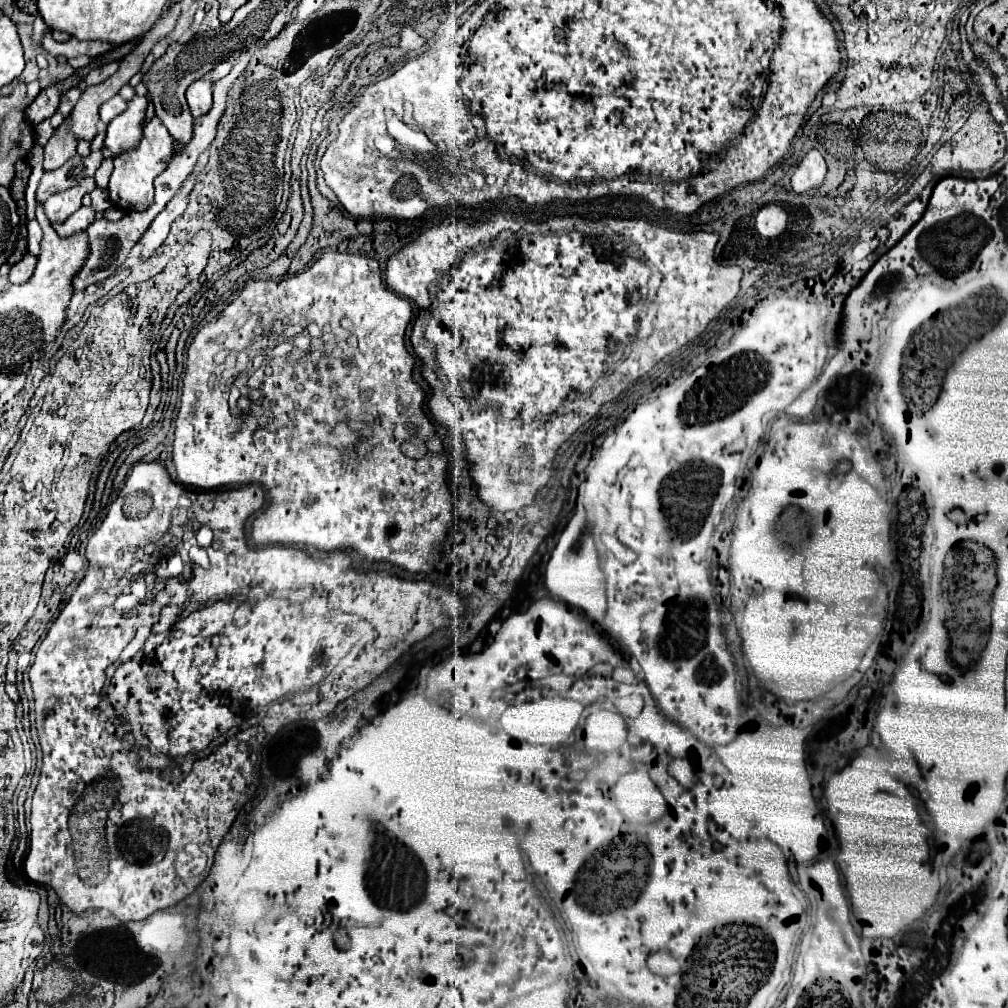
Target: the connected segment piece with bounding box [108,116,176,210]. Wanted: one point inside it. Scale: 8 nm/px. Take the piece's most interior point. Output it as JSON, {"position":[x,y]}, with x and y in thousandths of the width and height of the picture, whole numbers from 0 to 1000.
{"position":[129,187]}

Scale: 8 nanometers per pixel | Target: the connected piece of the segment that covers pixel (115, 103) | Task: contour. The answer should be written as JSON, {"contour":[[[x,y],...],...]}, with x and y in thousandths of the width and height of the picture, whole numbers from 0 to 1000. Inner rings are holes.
{"contour":[[[111,95],[107,101],[103,101],[99,105],[99,119],[107,123],[113,115],[117,115],[123,109],[125,109],[125,101],[119,95]]]}

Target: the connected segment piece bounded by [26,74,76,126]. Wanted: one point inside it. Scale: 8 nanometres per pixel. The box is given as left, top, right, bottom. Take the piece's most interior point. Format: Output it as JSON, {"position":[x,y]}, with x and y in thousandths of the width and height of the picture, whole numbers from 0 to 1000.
{"position":[45,103]}

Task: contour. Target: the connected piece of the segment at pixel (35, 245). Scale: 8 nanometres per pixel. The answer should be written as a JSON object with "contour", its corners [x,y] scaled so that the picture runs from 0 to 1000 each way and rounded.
{"contour":[[[30,218],[28,222],[28,250],[38,254],[40,252],[40,238],[42,238],[42,228],[36,218]]]}

